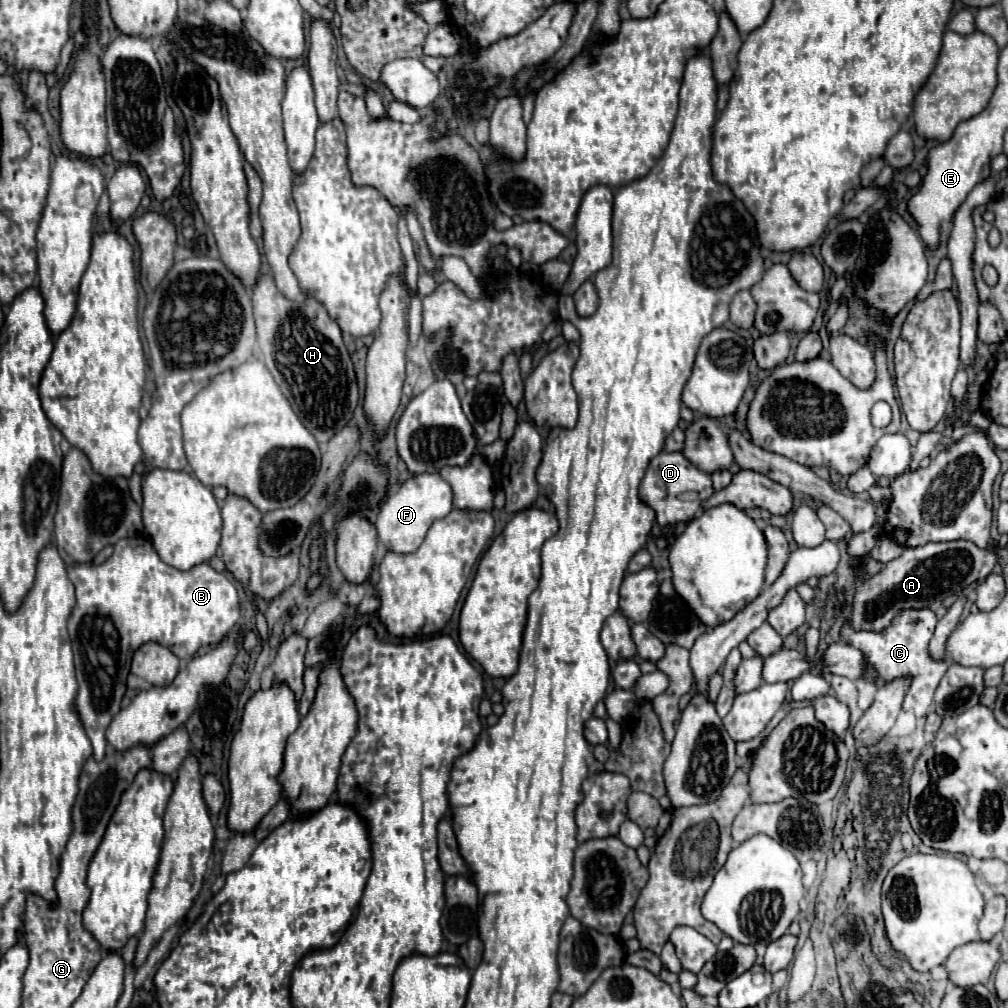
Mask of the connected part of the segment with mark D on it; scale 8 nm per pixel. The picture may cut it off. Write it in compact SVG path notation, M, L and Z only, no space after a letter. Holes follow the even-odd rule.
M658 453L646 471L646 477L640 483L640 499L644 499L654 511L656 521L660 525L670 523L684 523L694 517L694 513L702 507L702 503L714 493L712 479L708 473L696 469L682 453ZM682 493L696 493L696 495L682 495Z

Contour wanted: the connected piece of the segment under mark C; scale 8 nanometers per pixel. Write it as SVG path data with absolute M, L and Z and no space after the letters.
M928 607L906 609L906 611L898 611L884 631L854 629L852 623L846 621L840 635L842 635L844 643L848 643L864 653L864 665L866 665L866 671L862 675L864 683L884 685L884 683L892 683L894 679L910 679L910 687L906 689L902 709L908 713L914 713L916 717L924 717L932 709L936 685L940 683L940 677L948 669L946 661L932 659L928 653L928 643L934 635L936 623L938 623L938 617Z

